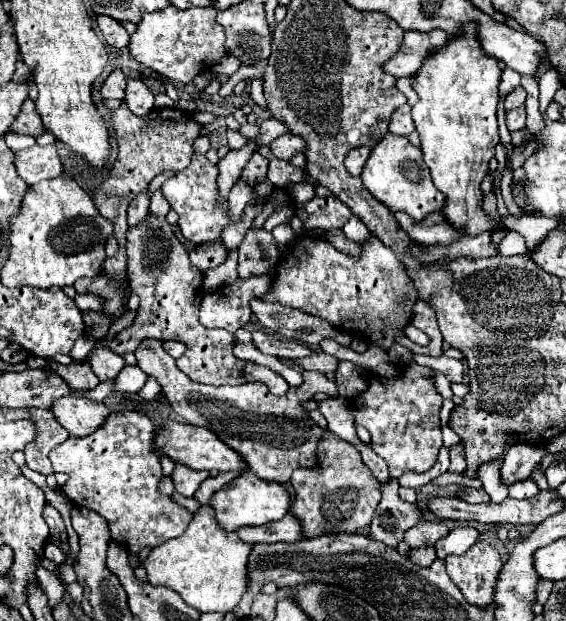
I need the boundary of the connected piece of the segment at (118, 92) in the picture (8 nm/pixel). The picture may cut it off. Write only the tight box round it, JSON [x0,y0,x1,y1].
[100,69,126,99]

